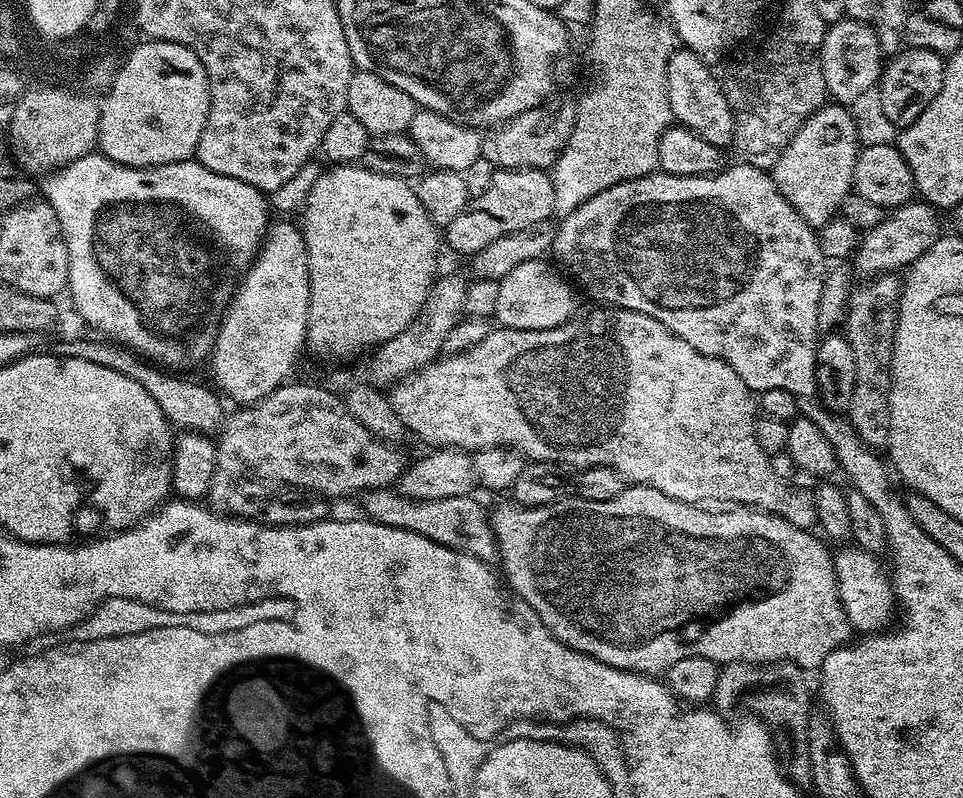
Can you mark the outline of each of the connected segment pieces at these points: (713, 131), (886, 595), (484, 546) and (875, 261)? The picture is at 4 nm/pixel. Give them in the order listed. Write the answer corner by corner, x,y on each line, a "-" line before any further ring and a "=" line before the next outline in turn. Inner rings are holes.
677,47
666,66
666,83
669,90
670,110
675,123
694,130
698,138
710,146
727,149
733,143
734,118
726,102
723,83
711,72
709,61
702,59
688,48
=
844,546
835,553
836,589
840,595
842,606
846,610
846,618
853,629
860,634
880,634
889,627
888,624
898,612
896,590
886,568
879,564
877,557
857,546
=
395,487
371,488
359,497
360,508
367,519
394,526
402,530
414,530
422,538
430,538
447,548
456,548
485,562
497,559
496,539
492,533
489,513
475,500
475,495
454,498
434,498
433,500
410,500
401,496
=
909,202
901,208
891,209
878,226
863,233
860,246
854,253
856,268
854,272
860,278
875,278
885,274
896,274
907,269
941,235
937,209
927,202
-
900,268
900,269
899,269
-
860,275
860,276
859,276

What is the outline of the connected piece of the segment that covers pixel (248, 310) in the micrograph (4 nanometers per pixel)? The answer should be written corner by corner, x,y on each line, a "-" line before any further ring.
291,219
269,223
264,233
264,243
248,268
240,277
224,310
220,327
216,329
216,344
212,348
210,365
216,375
215,387
225,397
233,400
233,405
247,406
257,404
289,379
292,366
306,348
308,339
308,311
310,310
310,270
308,269
308,251
303,231
291,224

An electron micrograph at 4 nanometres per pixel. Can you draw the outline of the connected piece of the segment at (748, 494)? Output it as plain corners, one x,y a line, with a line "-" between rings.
596,306
593,312
588,312
577,315
575,318
568,320
564,324
554,326
550,330
514,330
513,328
497,327
495,330
489,331
486,338
482,338
482,342
478,342
478,346
470,346
465,352
458,352
455,354
444,354
432,361
432,363
425,365
419,372
415,373
411,378
400,381
399,384
391,385
390,391
387,393
388,401
394,406
394,414
398,414
398,418
402,418
405,429
409,433
412,432
421,440
422,443
428,444
432,448
459,448
469,454
481,448
513,448
515,452
519,452
521,456
527,458
532,462
539,462
542,464
558,464
567,466
572,470
579,470
581,468
593,468
594,466
606,466
610,470
614,470
627,482
629,485
635,486
641,484
647,488
654,490
662,490
662,494
666,494
675,500
681,500
687,504
695,504
697,506
707,505
707,500
717,500
717,505
720,506
743,506
745,508
756,508
760,512
769,512
775,516
786,518
796,528
811,529
816,524
816,498
811,491
799,492
796,488
791,488
793,485
786,480
780,480
778,474
774,474
774,470
768,461
768,455
758,446
758,438
756,437
756,421
758,419
758,408
754,403
754,393
751,388
746,386
746,382
742,382
742,378
738,378
738,374
732,367
724,360
719,360
717,356
707,356
698,350
694,350
694,346
690,346
690,342
686,342
678,334
671,332
666,326
662,326
662,322
658,322
652,316
647,316
641,312
635,312
629,308
614,308
611,306

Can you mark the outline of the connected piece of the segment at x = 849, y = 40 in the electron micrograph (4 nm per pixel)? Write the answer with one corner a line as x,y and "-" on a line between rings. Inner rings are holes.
847,18
825,27
820,57
828,95
841,106
852,106
855,100
862,99
871,88
873,91
880,83
880,73
884,71
886,63
875,27
862,20

